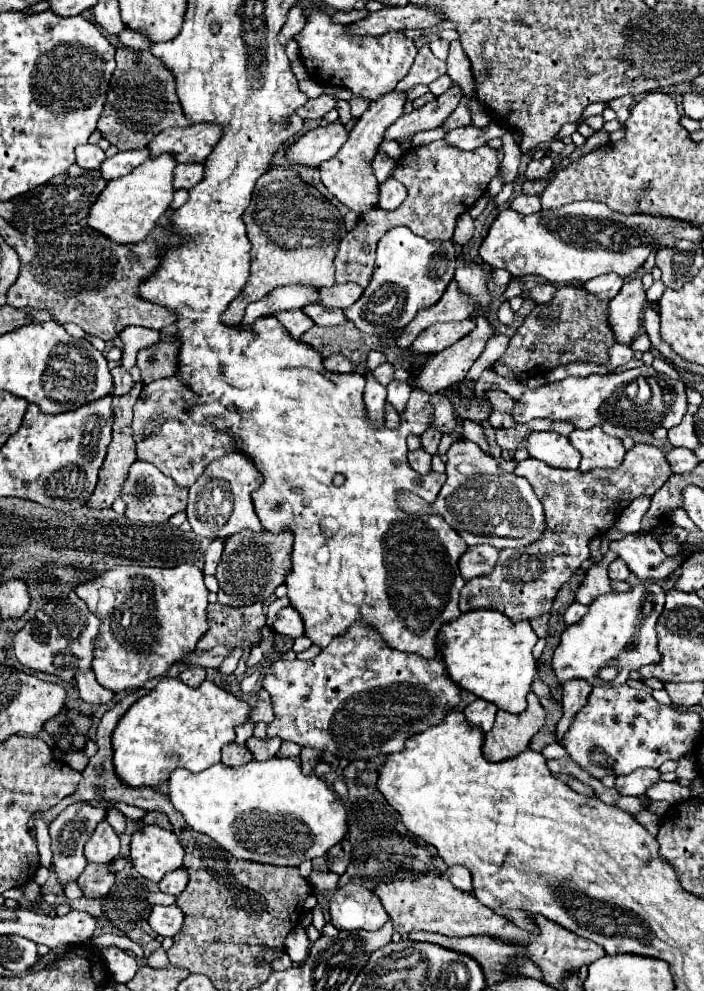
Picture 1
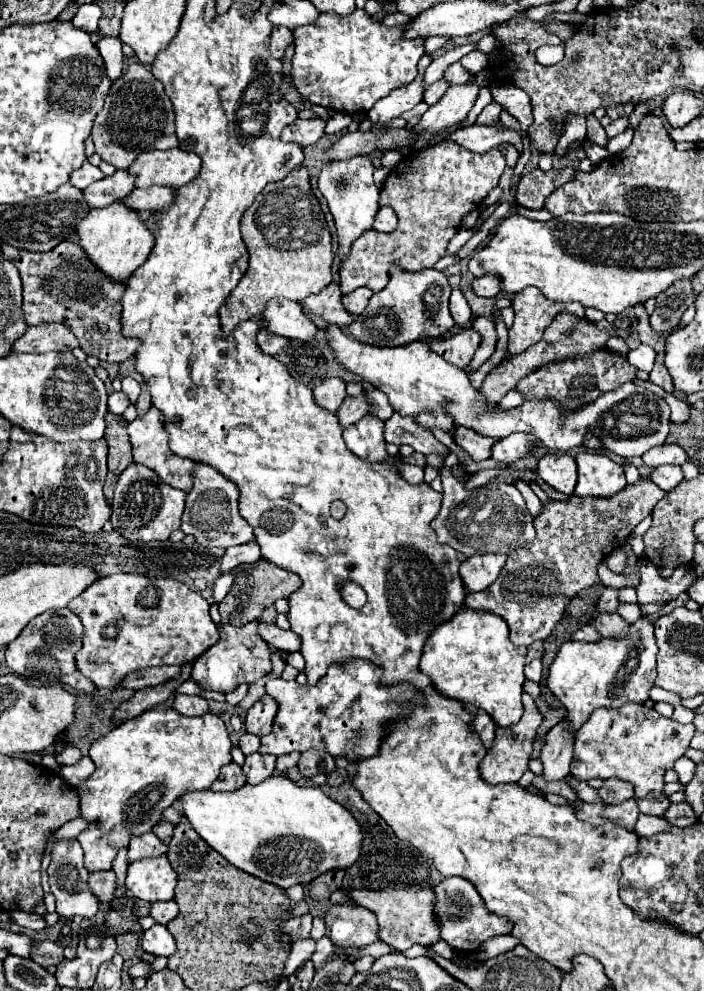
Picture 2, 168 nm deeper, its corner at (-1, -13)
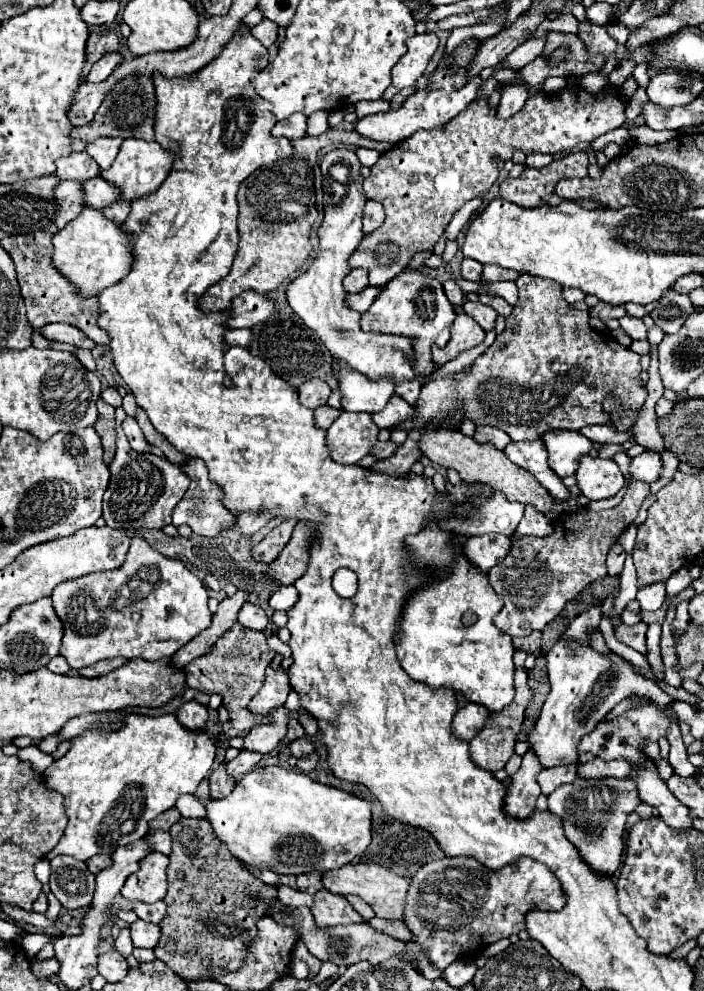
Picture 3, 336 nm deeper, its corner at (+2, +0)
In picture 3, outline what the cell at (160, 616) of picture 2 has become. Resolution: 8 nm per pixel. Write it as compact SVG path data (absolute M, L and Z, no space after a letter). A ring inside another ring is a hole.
M142 536L132 538L120 568L60 582L50 598L64 624L60 656L76 670L114 656L168 658L212 622L206 584L182 562L162 556Z

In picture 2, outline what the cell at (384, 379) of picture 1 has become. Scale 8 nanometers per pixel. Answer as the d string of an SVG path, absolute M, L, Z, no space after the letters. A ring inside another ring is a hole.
M363 391L357 397L347 397L345 403L337 409L337 417L339 417L339 423L343 427L349 427L349 425L357 423L361 417L365 417L367 411L369 411L369 399Z

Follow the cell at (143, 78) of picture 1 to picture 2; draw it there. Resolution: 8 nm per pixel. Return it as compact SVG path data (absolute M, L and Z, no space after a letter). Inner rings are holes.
M131 63L121 79L111 85L105 107L107 125L97 123L91 131L91 137L95 143L95 153L99 153L103 161L111 163L115 169L129 169L141 151L179 147L171 99L165 95L163 83L157 81L141 63Z

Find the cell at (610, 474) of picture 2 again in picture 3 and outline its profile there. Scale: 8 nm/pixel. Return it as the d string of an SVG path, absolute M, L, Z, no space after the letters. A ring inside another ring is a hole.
M584 456L580 460L576 478L578 478L580 492L588 500L612 498L626 482L618 464L614 464L614 460L602 460L602 458L590 458L590 456Z

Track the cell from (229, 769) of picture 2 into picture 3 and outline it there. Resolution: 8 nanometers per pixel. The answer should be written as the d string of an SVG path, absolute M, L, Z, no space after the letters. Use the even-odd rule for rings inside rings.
M220 764L216 770L210 774L210 796L212 798L226 798L234 790L236 782L232 776L226 774L224 764Z

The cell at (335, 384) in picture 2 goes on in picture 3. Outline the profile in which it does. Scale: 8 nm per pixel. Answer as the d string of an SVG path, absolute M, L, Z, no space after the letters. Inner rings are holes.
M312 378L310 382L304 382L298 388L298 398L300 398L302 406L306 406L310 410L316 410L318 406L326 404L328 396L330 396L330 388L320 378Z

